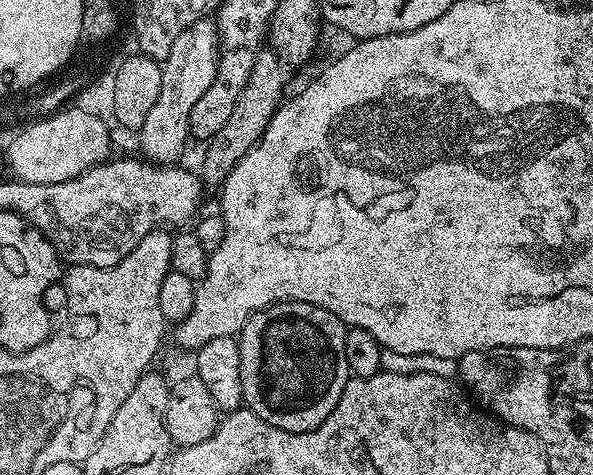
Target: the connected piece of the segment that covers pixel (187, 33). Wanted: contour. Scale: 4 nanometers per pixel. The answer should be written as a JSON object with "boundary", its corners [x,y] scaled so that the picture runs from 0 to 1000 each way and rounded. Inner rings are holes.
{"boundary":[[[341,42],[322,51],[322,59],[309,59],[307,72],[297,80],[288,109],[275,126],[275,185],[268,185],[268,211],[261,211],[234,276],[236,322],[243,339],[266,349],[288,349],[307,339],[305,322],[310,320],[312,305],[322,299],[322,227],[329,227],[336,202],[342,202],[342,194],[356,181],[366,158],[368,112],[366,57],[358,44]]]}

